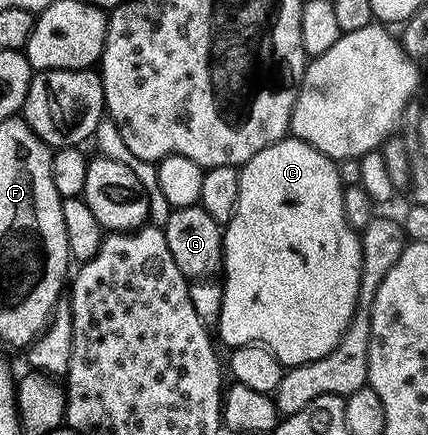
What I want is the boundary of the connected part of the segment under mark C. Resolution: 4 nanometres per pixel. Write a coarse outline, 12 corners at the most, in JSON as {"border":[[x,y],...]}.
{"border":[[293,135],[241,166],[226,347],[324,359],[358,307],[337,164]]}

